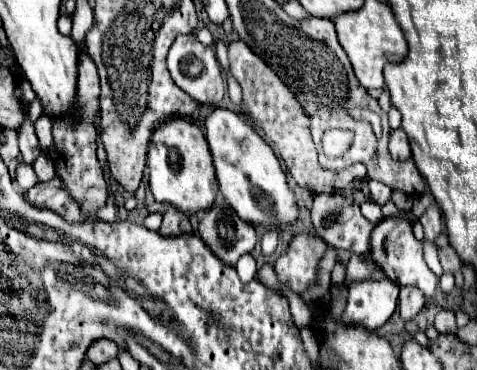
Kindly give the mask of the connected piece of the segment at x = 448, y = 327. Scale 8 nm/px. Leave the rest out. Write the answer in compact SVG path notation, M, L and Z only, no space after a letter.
M443 310L434 319L433 326L440 333L453 333L457 332L456 318L451 311Z

